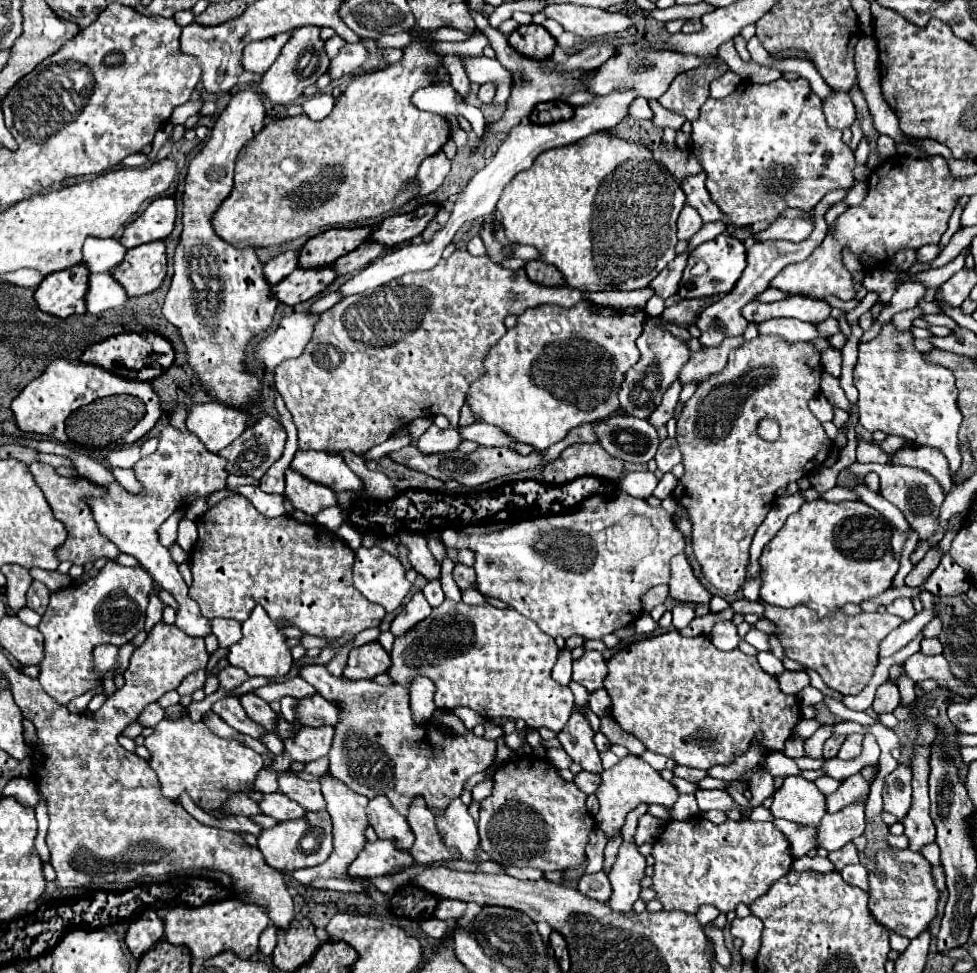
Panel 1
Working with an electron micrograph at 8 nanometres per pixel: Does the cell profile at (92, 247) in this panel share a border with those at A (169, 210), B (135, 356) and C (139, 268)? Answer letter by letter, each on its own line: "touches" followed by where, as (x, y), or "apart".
A: touches (122, 243)
B: apart
C: touches (120, 262)

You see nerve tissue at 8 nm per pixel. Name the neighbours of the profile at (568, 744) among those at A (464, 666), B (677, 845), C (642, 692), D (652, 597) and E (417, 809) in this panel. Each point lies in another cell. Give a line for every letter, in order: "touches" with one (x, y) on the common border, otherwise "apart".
A: touches (566, 721)
B: apart
C: apart
D: apart
E: apart

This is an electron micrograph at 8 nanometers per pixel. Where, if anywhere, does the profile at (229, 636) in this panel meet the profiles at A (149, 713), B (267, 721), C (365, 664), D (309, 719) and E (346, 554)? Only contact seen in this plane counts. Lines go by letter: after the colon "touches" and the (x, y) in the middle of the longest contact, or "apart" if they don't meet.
A: apart
B: apart
C: apart
D: apart
E: touches (228, 618)

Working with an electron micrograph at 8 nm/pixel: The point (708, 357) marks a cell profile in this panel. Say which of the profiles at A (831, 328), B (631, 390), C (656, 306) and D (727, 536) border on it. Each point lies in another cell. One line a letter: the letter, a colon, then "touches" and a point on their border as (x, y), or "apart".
A: apart
B: touches (683, 366)
C: apart
D: touches (724, 367)

